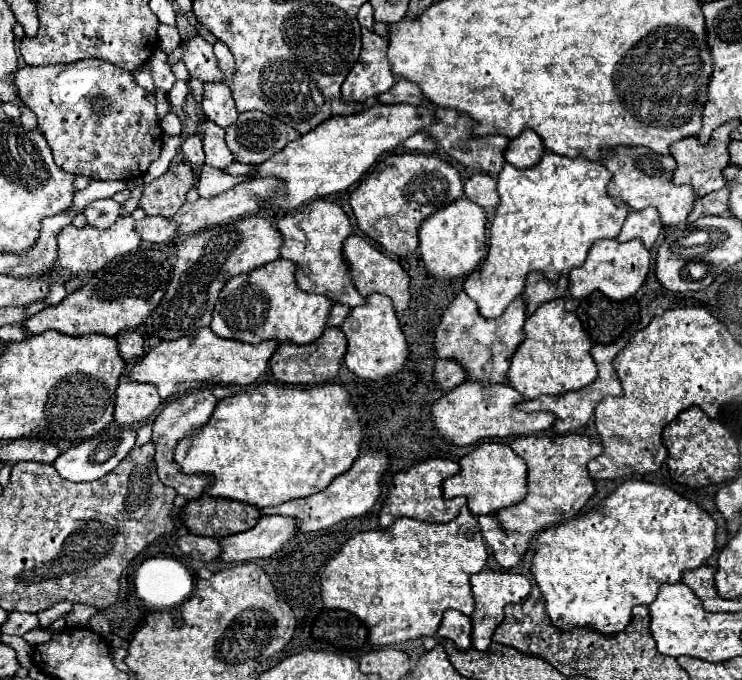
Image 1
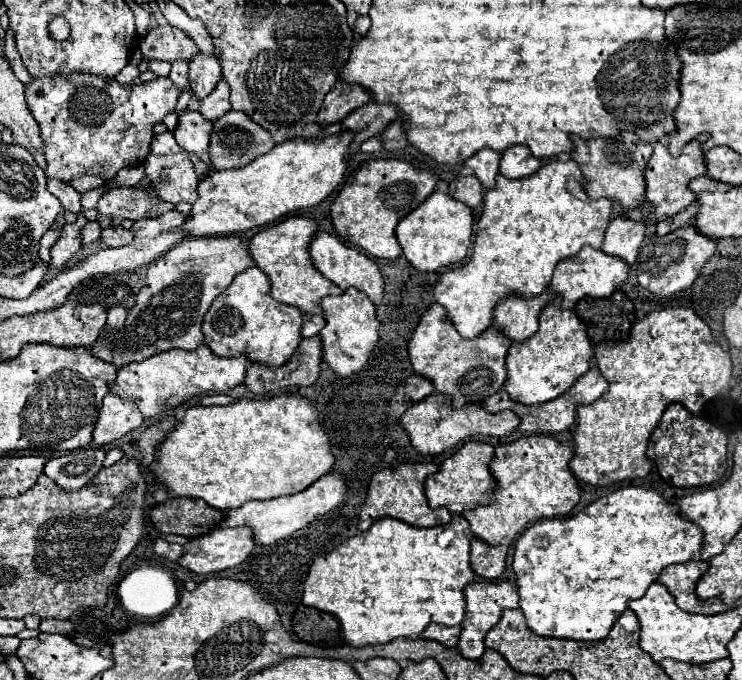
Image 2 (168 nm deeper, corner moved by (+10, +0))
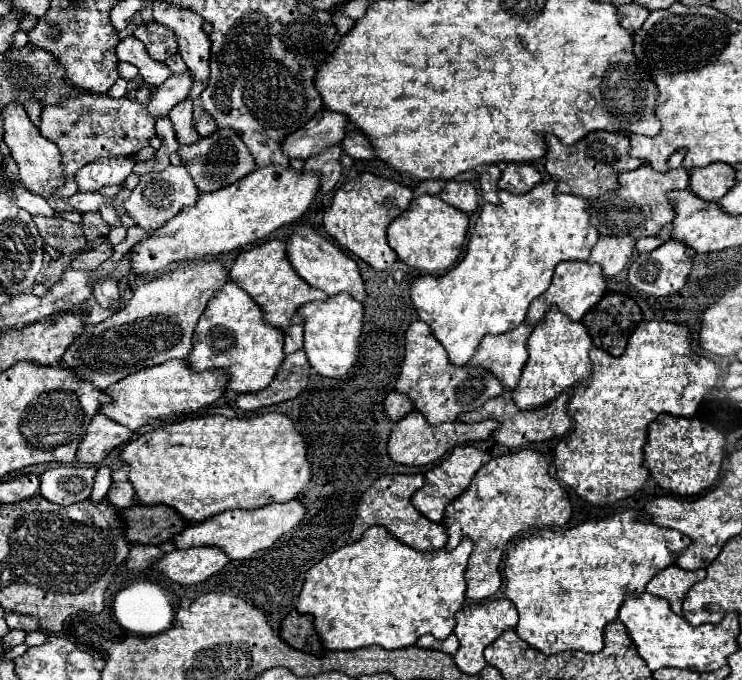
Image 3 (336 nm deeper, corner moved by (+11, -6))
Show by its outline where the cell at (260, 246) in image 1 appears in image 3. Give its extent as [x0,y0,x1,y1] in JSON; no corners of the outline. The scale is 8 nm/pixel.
[61,261,229,389]

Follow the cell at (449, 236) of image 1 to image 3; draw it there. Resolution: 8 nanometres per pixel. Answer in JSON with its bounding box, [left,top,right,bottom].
[387,195,469,273]

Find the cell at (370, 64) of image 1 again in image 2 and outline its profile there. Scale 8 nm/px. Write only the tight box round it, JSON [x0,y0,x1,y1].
[318,81,372,129]

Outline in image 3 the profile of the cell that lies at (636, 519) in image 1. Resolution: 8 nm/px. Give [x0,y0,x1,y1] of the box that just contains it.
[505,509,691,653]

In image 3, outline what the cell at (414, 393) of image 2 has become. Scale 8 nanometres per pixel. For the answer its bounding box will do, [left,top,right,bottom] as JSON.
[385,391,415,421]

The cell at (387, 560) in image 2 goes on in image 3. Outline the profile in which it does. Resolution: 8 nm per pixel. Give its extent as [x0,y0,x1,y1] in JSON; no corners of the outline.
[281,525,471,657]

